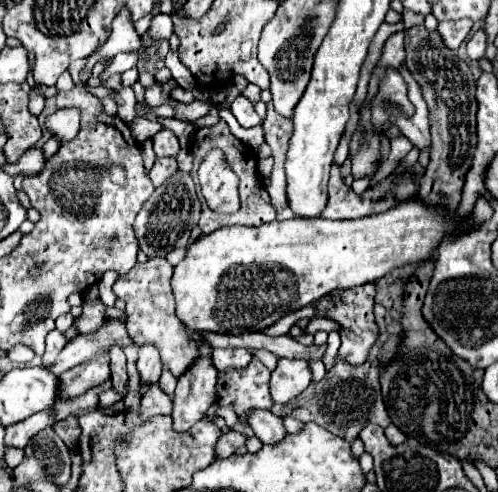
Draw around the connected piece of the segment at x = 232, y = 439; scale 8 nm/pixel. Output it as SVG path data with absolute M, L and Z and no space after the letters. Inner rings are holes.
M230 430L230 432L222 434L218 438L218 444L216 444L216 452L218 452L216 458L228 458L228 456L232 456L240 446L244 446L244 442L246 442L246 436L242 436L238 432Z

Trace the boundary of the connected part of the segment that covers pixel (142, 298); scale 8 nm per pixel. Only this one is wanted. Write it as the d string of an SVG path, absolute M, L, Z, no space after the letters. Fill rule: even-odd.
M148 258L146 264L136 264L126 276L120 276L114 284L114 294L126 302L128 316L128 334L130 338L142 344L154 344L162 356L162 364L170 368L170 372L178 378L194 360L198 360L198 344L188 338L184 324L176 316L176 304L170 288L170 278L174 274L172 264L166 258Z

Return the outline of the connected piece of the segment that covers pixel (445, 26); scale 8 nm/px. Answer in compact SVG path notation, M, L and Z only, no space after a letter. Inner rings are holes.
M466 18L456 20L456 22L440 22L438 32L450 50L458 50L460 44L464 42L464 38L468 36L468 32L472 30L472 26L474 26L474 22L466 20Z

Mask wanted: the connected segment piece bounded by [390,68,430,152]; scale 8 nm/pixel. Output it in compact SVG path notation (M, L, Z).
M398 68L400 74L404 76L404 82L408 84L408 98L416 108L416 114L412 118L404 118L400 112L392 110L390 112L390 122L402 130L402 134L416 146L420 152L430 150L430 130L428 130L428 108L426 102L422 100L422 92L418 90L416 80L410 76L406 68Z

